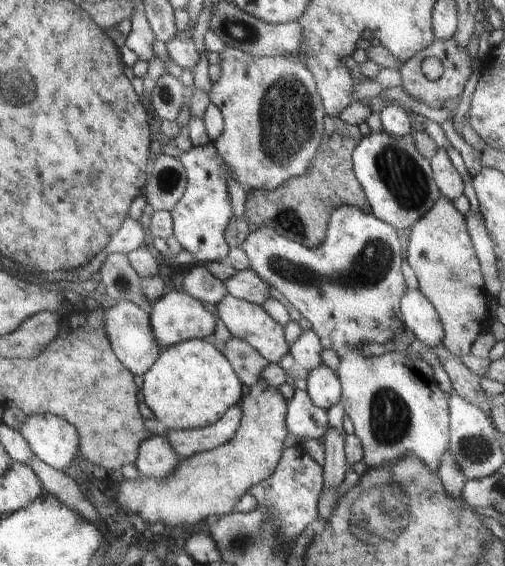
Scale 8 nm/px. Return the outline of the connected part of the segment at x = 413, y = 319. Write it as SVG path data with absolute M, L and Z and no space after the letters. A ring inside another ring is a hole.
M407 289L402 300L402 314L406 327L411 329L417 340L433 349L442 344L445 336L442 321L421 290Z

